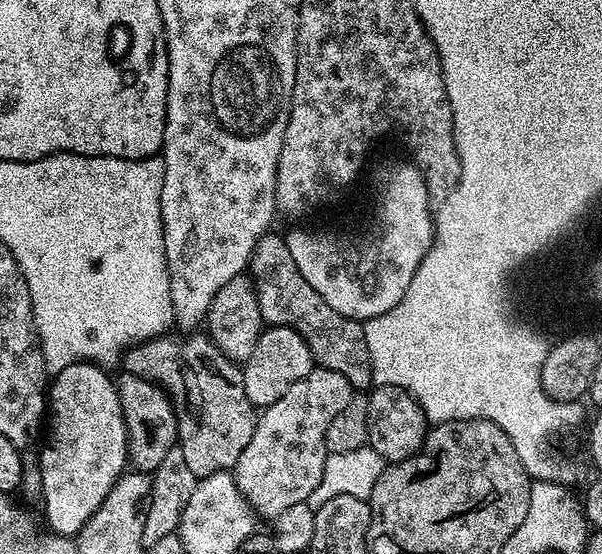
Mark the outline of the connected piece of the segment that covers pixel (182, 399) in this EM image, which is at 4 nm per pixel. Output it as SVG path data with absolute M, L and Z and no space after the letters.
M172 336L153 337L133 345L123 353L121 368L140 379L148 379L170 397L178 420L176 448L184 455L192 475L201 479L233 470L258 422L256 406L244 395L242 365L225 357L209 336Z

